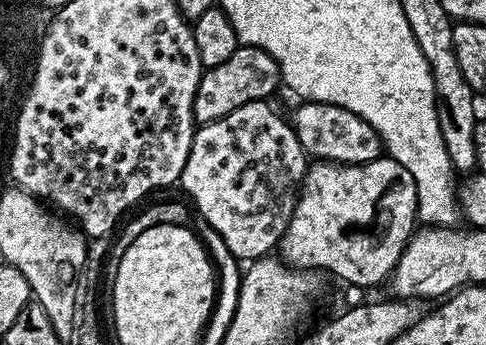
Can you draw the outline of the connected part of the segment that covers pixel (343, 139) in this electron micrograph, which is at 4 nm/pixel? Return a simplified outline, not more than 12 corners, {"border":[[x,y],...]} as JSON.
{"border":[[303,101],[293,116],[308,158],[380,160],[379,133],[353,111]]}

